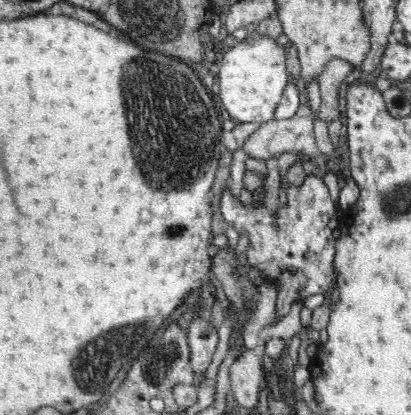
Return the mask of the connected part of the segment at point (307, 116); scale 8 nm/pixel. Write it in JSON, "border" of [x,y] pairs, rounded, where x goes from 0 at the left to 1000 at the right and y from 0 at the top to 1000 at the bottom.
{"border":[[[732,246],[730,260],[708,280],[693,287],[657,289],[655,296],[633,301],[633,311],[623,313],[601,337],[589,361],[601,381],[620,381],[623,386],[657,386],[657,381],[676,378],[689,366],[764,371],[774,388],[783,393],[791,378],[774,361],[766,342],[766,292],[752,246]]]}

